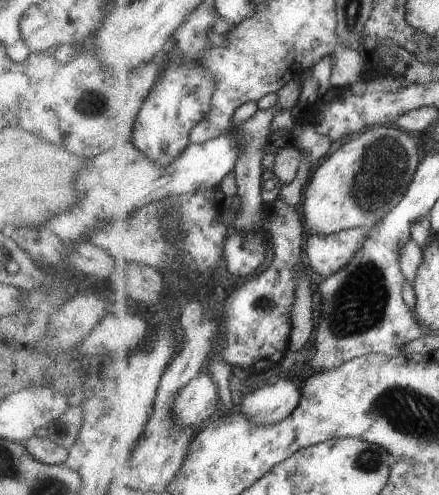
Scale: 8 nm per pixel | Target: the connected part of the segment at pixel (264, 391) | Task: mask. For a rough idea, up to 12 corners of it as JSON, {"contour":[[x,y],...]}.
{"contour":[[276,379],[246,392],[238,410],[273,426],[299,407],[302,388]]}

